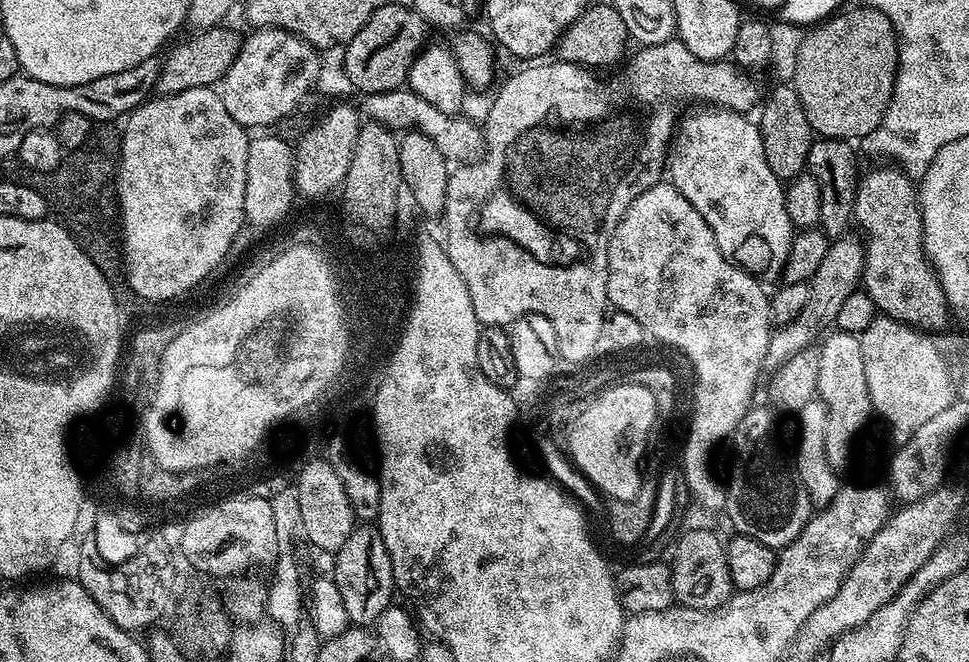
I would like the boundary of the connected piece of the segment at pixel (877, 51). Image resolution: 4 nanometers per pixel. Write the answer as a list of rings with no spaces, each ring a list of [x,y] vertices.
[[[863,6],[847,8],[837,11],[803,33],[804,41],[796,52],[796,69],[793,70],[790,80],[802,102],[802,110],[806,110],[806,122],[810,122],[817,137],[860,142],[865,136],[878,130],[890,106],[890,98],[894,94],[896,67],[900,61],[900,46],[894,26],[888,16],[882,14],[882,10]]]

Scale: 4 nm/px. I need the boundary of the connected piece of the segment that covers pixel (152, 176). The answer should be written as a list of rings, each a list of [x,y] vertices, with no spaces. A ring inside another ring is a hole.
[[[191,87],[168,96],[154,96],[125,119],[121,129],[120,194],[126,220],[126,256],[132,284],[152,298],[172,296],[206,274],[222,256],[232,238],[246,189],[249,131],[227,113],[215,87]]]

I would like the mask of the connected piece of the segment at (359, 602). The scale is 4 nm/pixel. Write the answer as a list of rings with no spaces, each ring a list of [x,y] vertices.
[[[368,522],[354,527],[341,548],[334,553],[334,559],[336,559],[336,565],[330,571],[330,576],[336,582],[339,593],[342,594],[342,606],[346,608],[349,621],[356,626],[375,625],[379,616],[393,603],[392,592],[394,596],[394,589],[396,588],[394,574],[390,566],[390,554],[380,536],[379,527]]]

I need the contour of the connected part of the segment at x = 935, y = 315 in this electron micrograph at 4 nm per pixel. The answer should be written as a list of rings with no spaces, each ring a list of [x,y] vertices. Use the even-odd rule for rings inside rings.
[[[890,164],[872,169],[857,183],[853,219],[862,228],[864,266],[861,280],[863,291],[874,302],[877,311],[900,324],[910,324],[919,331],[938,332],[950,318],[945,291],[932,265],[924,254],[924,227],[922,226],[919,193],[915,183],[899,167]]]

